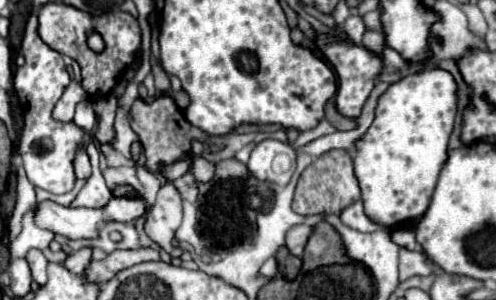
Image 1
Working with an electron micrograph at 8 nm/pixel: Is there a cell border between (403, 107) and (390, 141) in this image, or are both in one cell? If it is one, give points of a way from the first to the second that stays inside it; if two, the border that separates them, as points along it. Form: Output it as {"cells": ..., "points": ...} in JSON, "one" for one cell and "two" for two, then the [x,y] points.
{"cells":"one","points":[[400,125]]}

